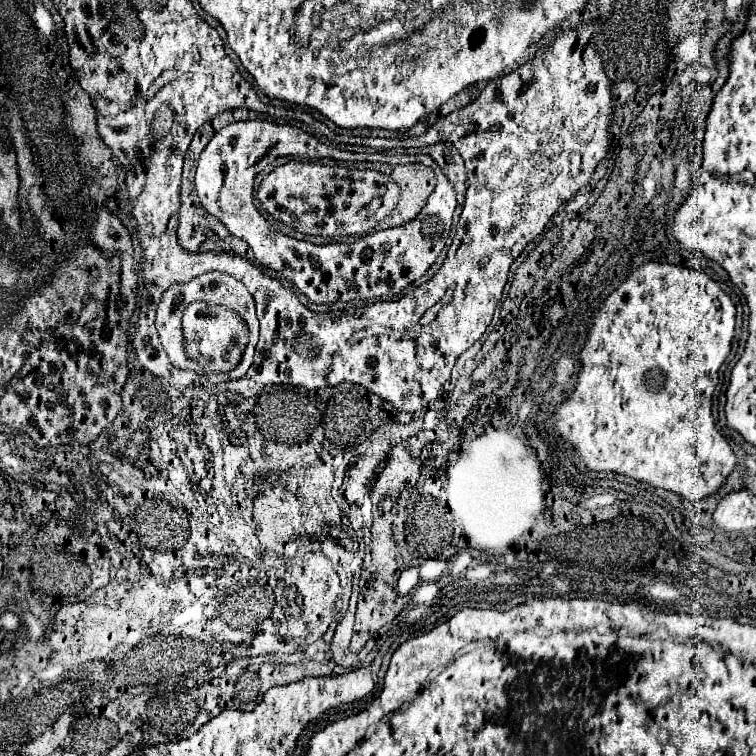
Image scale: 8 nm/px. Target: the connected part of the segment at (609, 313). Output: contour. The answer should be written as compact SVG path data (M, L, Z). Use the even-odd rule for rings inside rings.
M643 262L631 274L601 302L601 306L591 316L591 326L587 332L587 342L581 348L581 370L577 374L577 384L573 392L567 396L565 402L561 402L555 408L555 430L557 434L575 448L577 456L585 462L589 470L605 470L605 472L617 472L641 482L647 482L651 486L669 490L685 500L701 502L721 490L721 486L727 482L727 476L737 466L737 456L729 446L729 440L723 432L715 428L715 420L711 416L711 402L713 402L713 390L719 380L717 370L721 362L727 358L731 340L735 336L735 304L727 292L719 288L719 284L709 278L701 270L675 266L675 264L661 264L661 262Z

